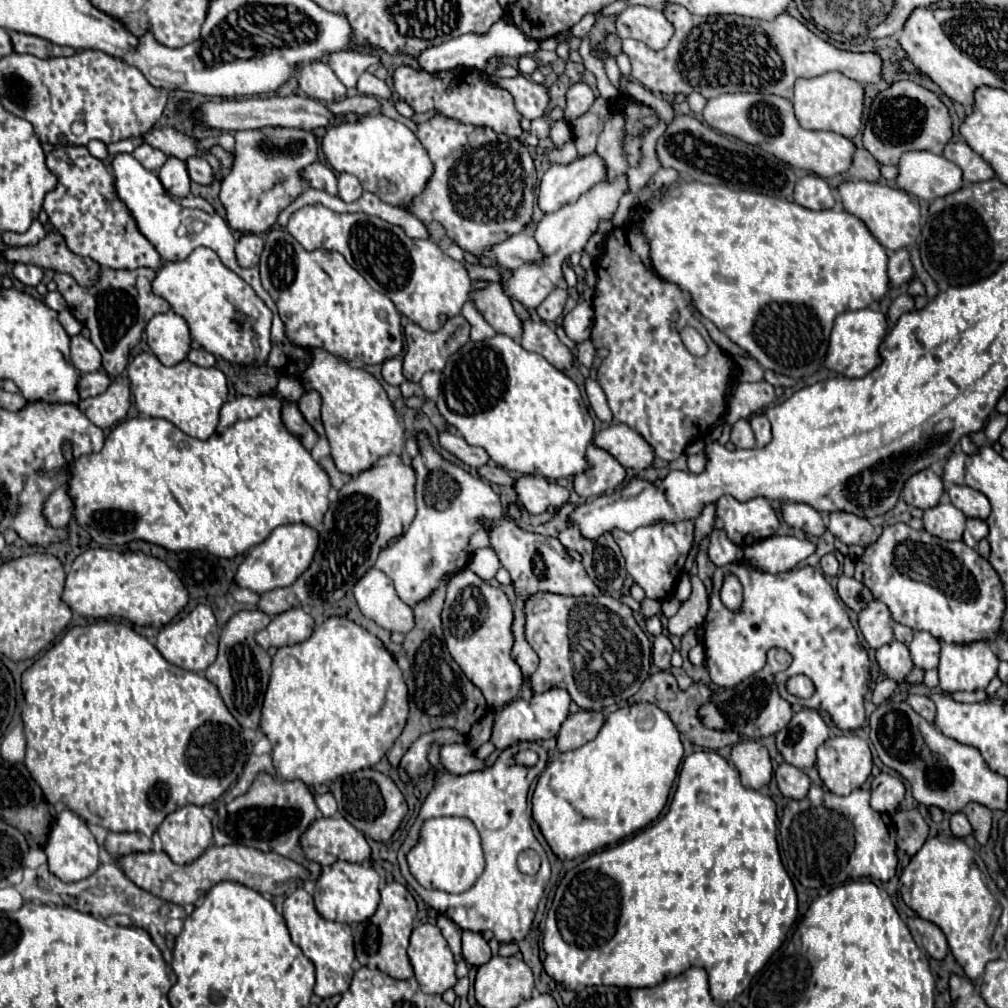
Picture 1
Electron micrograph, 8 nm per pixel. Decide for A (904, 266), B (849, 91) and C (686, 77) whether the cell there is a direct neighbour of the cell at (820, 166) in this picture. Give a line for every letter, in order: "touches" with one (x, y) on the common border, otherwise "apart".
A: apart
B: touches (815, 129)
C: touches (751, 92)

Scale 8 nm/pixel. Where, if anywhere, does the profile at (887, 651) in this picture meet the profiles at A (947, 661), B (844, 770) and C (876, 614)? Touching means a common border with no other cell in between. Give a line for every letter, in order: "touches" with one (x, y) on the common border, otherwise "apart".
A: apart
B: apart
C: touches (885, 644)

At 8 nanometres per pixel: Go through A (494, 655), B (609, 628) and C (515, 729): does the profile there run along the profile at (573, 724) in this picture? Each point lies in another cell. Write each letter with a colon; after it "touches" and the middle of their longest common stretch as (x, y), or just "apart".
A: apart
B: touches (591, 709)
C: touches (561, 725)

